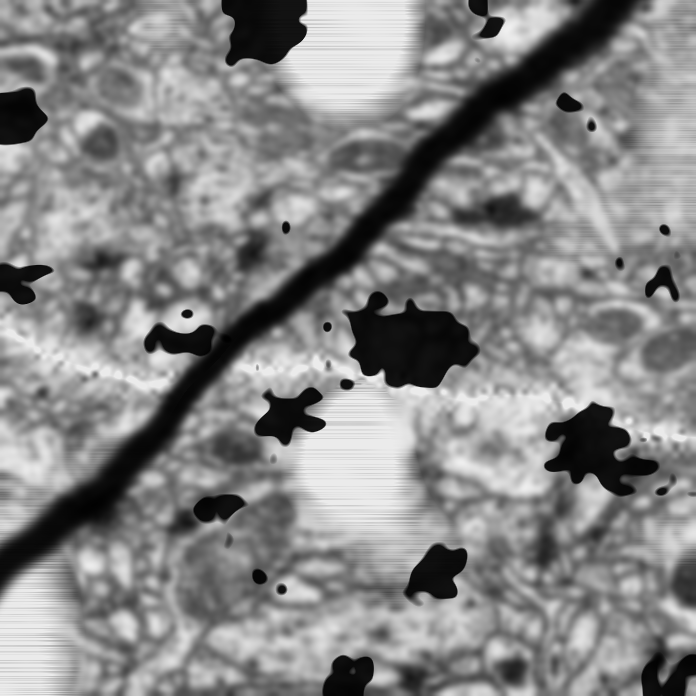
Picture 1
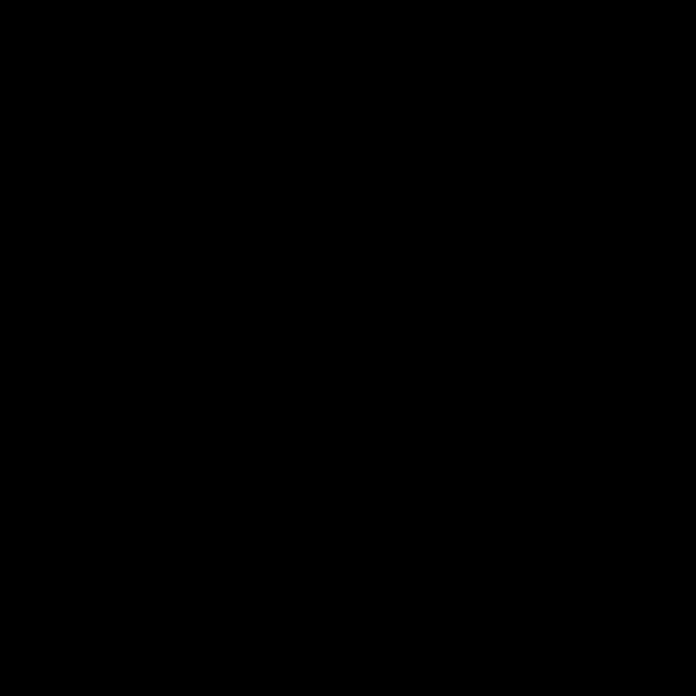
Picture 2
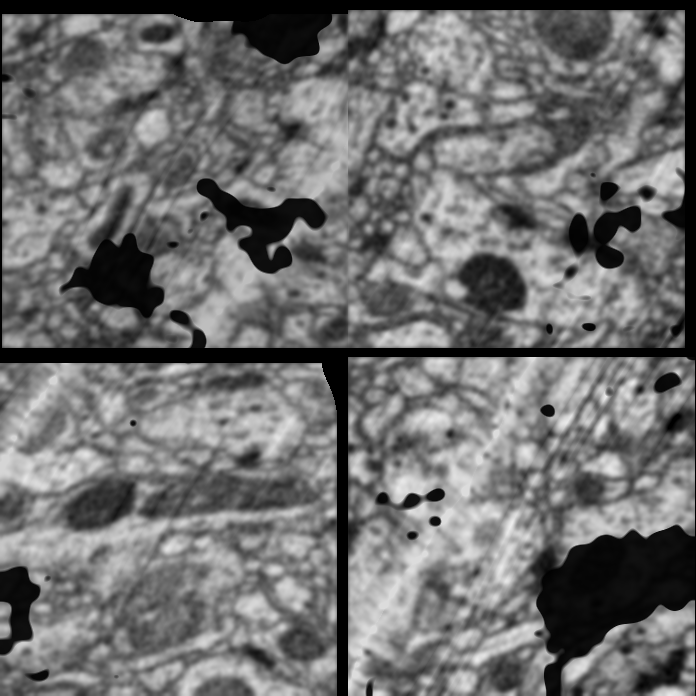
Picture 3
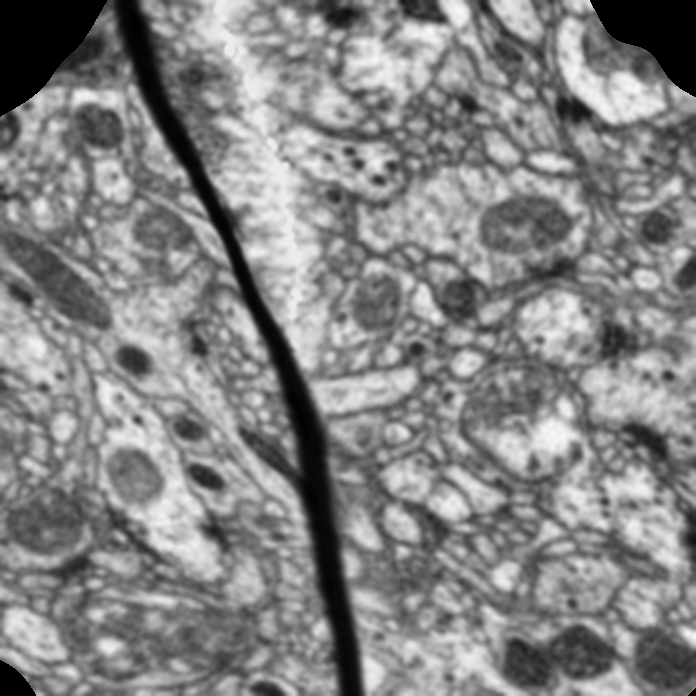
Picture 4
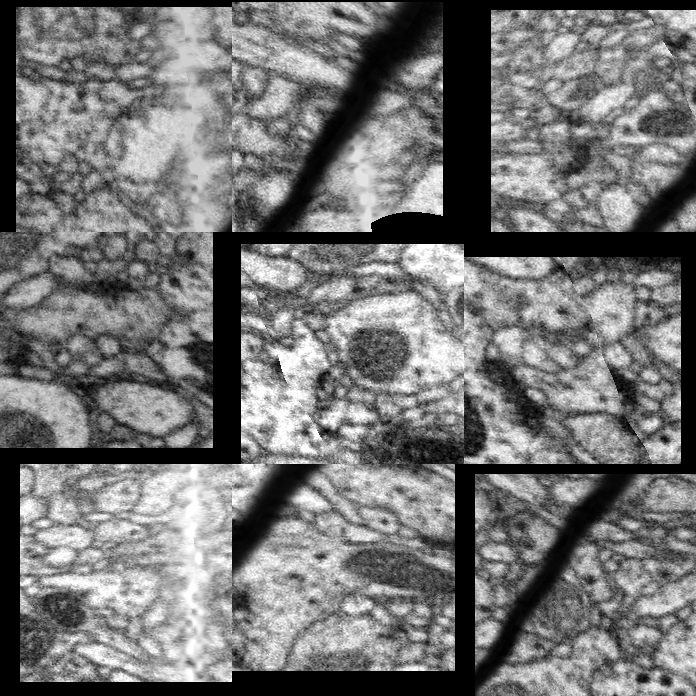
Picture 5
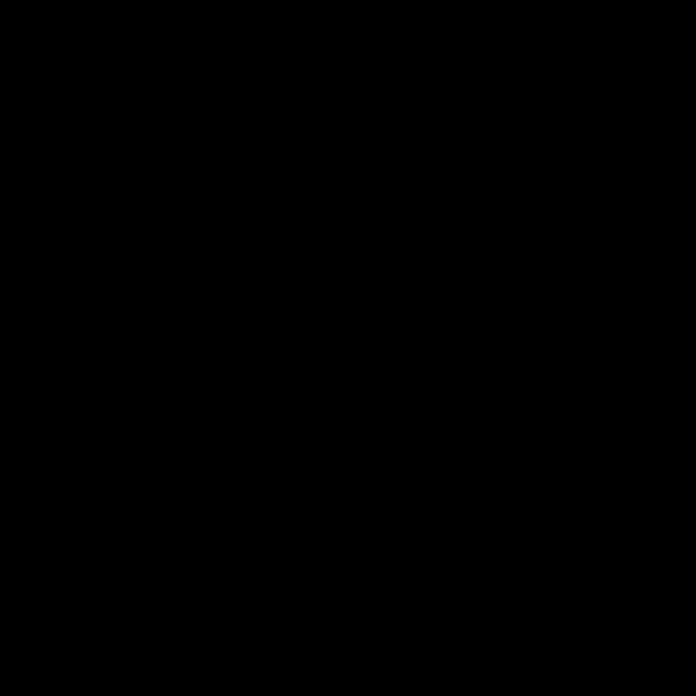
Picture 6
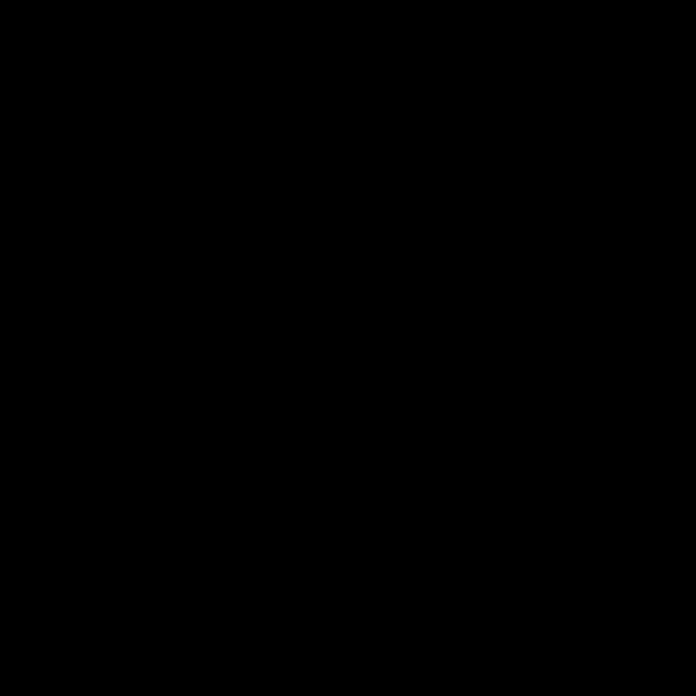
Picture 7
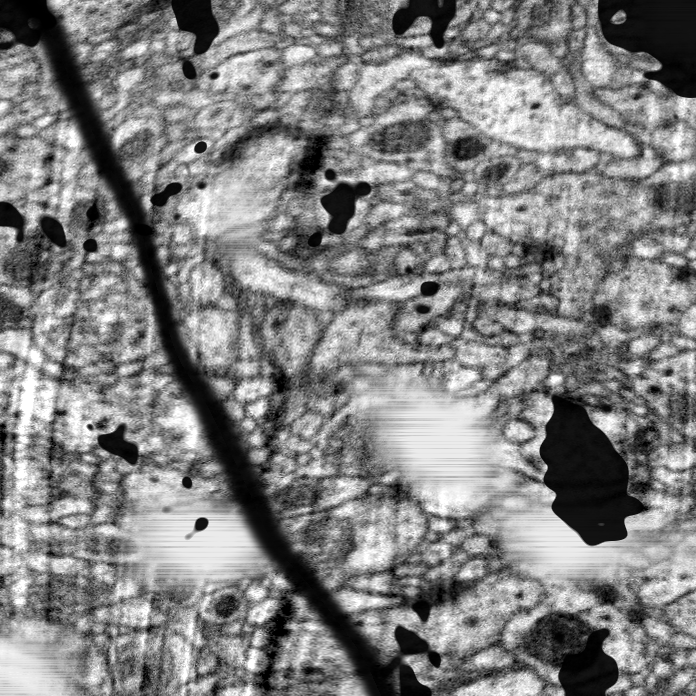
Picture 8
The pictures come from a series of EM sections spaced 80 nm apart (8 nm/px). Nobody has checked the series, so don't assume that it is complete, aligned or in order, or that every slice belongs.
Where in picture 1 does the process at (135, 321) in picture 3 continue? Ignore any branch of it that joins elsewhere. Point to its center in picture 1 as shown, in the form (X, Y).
(185, 271)

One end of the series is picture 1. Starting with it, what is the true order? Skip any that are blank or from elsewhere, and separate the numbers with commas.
1, 8, 5, 4, 3

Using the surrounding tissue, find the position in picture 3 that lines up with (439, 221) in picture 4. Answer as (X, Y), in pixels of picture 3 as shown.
(654, 511)

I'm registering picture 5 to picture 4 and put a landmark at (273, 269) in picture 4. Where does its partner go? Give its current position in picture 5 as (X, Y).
(668, 581)

